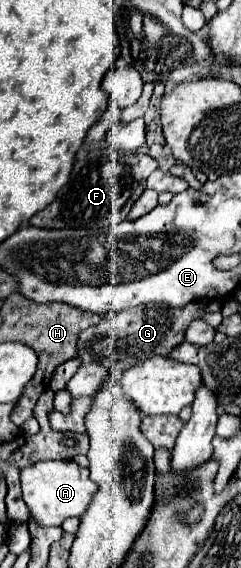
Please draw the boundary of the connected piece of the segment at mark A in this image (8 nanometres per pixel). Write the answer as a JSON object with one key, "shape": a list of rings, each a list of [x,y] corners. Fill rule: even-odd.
{"shape":[[[36,462],[20,474],[24,502],[30,508],[34,520],[42,526],[60,526],[70,516],[82,516],[90,506],[90,500],[98,492],[98,486],[88,478],[88,470],[76,466],[76,462]]]}

